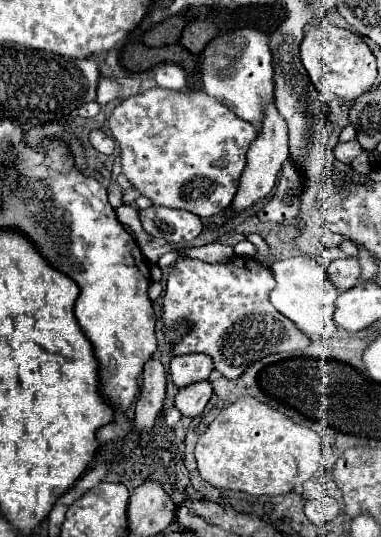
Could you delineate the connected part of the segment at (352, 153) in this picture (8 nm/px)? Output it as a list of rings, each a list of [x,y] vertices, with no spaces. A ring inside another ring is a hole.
[[[349,141],[349,143],[337,143],[335,145],[335,157],[341,161],[341,163],[351,163],[359,153],[361,153],[361,145],[357,141]]]

